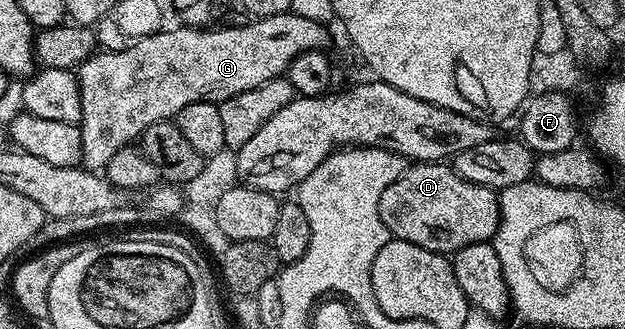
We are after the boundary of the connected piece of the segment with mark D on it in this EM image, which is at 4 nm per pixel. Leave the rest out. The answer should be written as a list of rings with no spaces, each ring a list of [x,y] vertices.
[[[412,162],[381,193],[381,221],[394,238],[421,245],[430,251],[454,253],[465,245],[491,243],[499,231],[499,197],[489,187],[465,181],[446,162]]]

